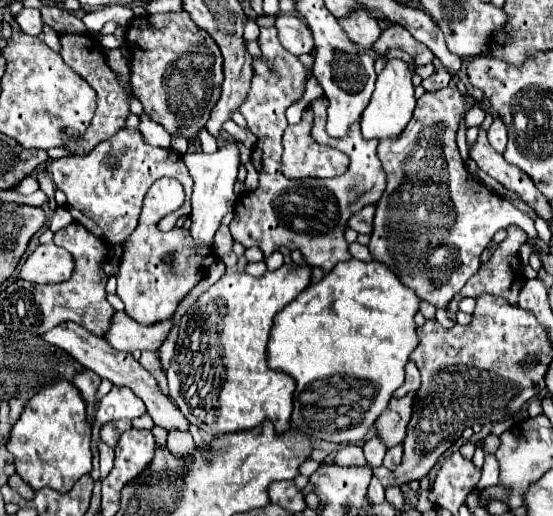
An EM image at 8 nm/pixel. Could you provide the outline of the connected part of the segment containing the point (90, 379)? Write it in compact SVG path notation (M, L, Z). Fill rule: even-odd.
M83 371L79 375L75 375L73 379L73 385L81 391L81 397L87 405L87 421L93 425L93 409L95 409L95 395L97 395L97 389L99 389L99 375L97 373L91 373L91 371Z

